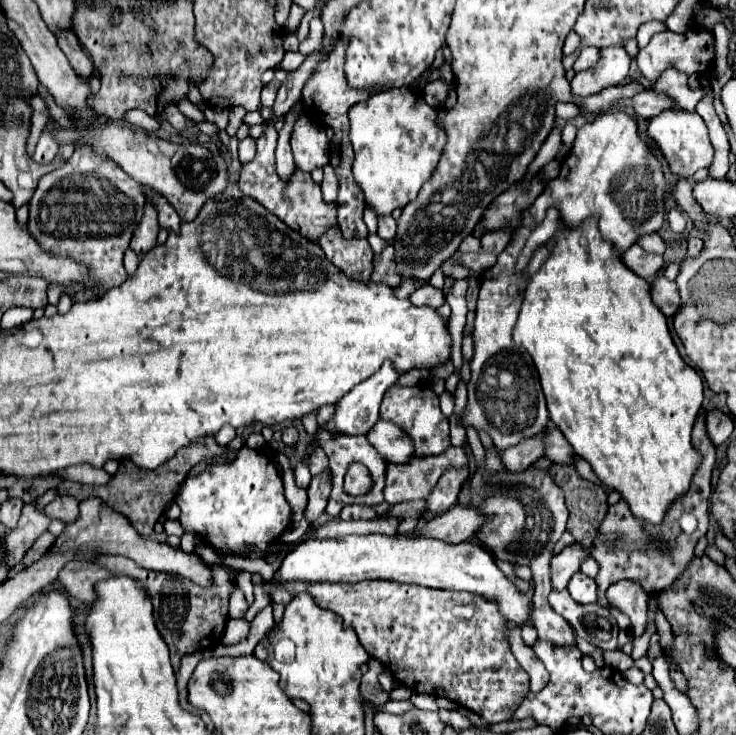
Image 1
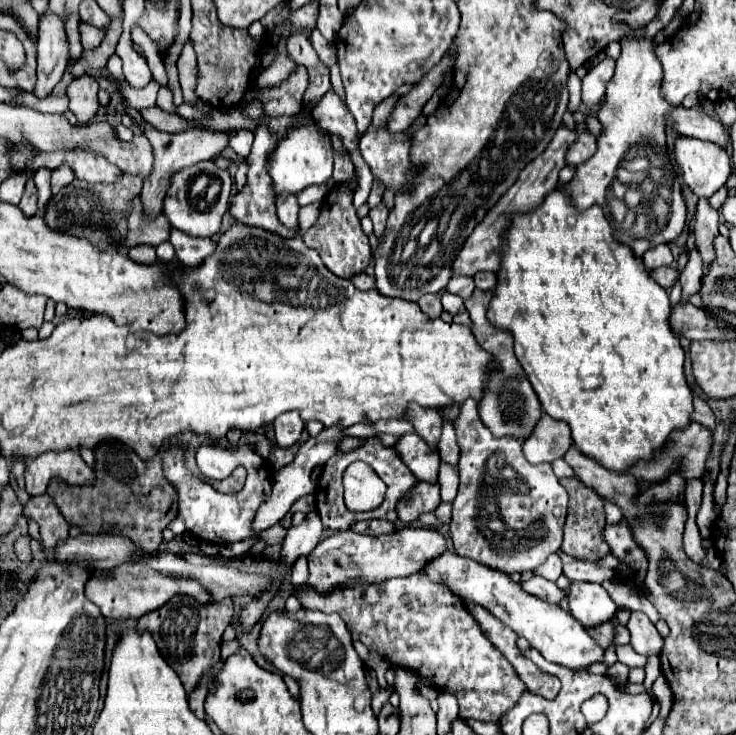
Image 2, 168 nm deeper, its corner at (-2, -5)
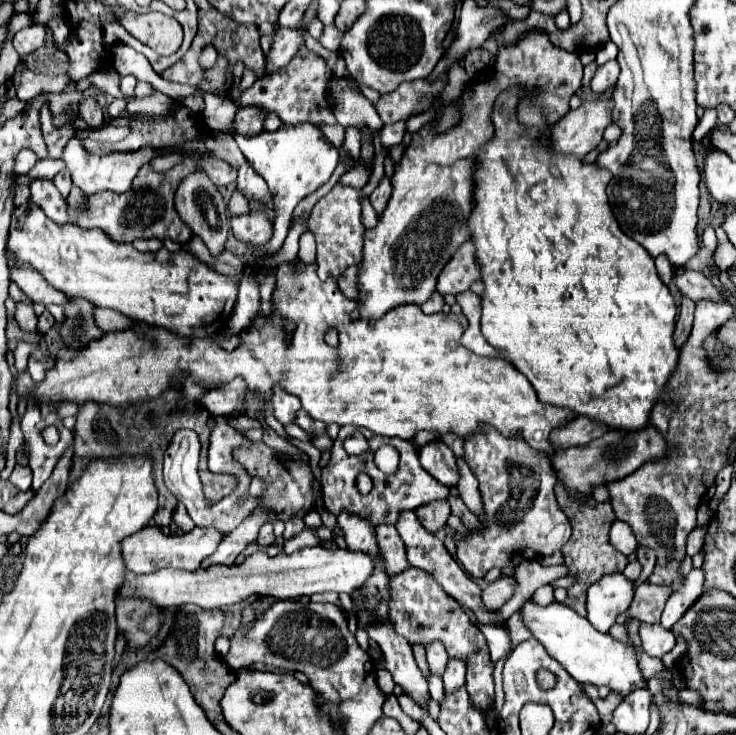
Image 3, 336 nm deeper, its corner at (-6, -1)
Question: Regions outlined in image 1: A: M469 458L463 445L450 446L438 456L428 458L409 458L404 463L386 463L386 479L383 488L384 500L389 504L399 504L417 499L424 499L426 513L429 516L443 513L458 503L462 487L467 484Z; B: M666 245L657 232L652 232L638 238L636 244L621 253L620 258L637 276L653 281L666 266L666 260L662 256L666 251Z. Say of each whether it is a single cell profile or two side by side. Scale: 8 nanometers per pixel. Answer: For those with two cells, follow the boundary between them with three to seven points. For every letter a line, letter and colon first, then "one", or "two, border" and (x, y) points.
A: two, border (466, 468), (449, 467), (437, 479), (424, 499)
B: two, border (636, 243), (647, 251), (661, 255)

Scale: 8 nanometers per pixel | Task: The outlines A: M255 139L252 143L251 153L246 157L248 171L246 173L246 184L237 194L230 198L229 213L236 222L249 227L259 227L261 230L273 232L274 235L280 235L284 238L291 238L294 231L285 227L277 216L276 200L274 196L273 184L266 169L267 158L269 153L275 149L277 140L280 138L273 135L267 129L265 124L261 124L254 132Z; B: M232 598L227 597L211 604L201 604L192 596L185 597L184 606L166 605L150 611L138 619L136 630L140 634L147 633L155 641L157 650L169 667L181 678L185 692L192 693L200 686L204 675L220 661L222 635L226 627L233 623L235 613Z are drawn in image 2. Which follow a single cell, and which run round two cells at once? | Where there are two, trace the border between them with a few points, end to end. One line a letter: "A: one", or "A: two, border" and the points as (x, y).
A: one
B: one

